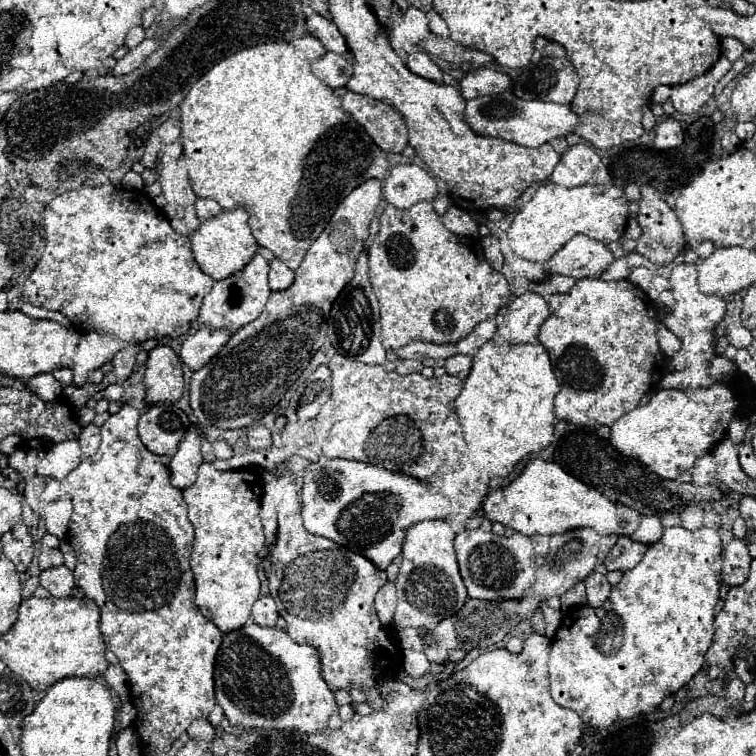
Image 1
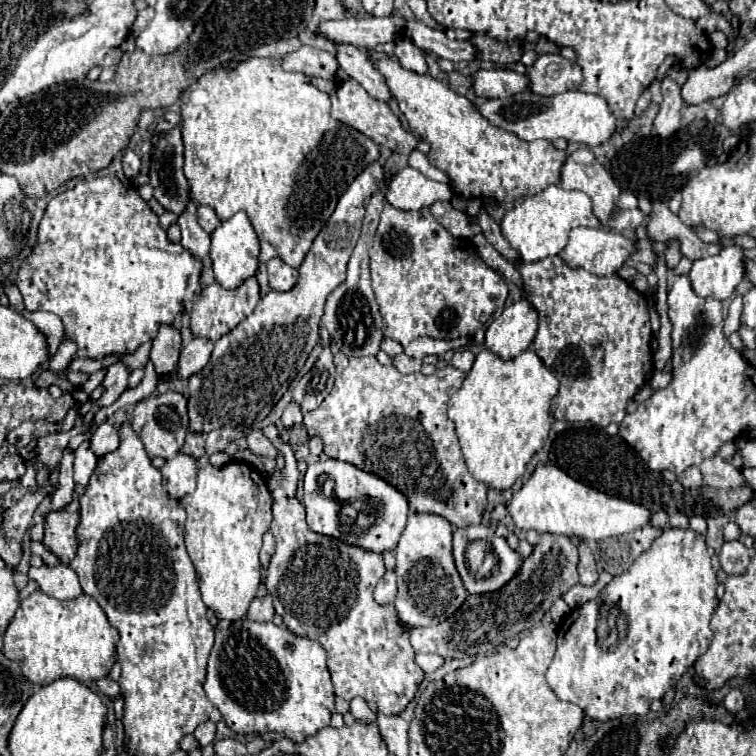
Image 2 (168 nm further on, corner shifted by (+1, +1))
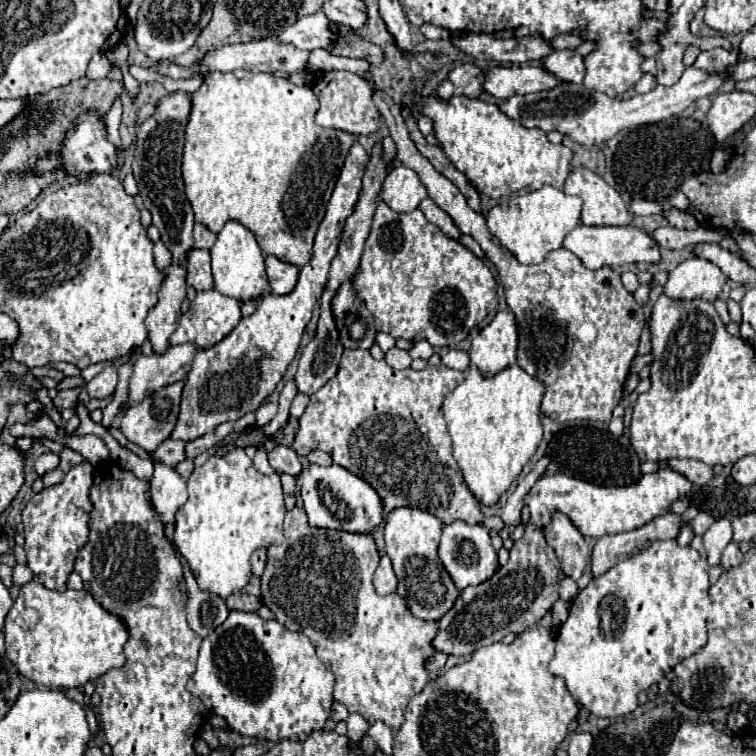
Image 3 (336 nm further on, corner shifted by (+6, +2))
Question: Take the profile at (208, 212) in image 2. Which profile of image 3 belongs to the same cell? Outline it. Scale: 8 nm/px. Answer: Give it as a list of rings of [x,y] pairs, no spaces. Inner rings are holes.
[[[194,223],[194,247],[210,249],[216,241],[216,233],[212,233],[204,223]]]

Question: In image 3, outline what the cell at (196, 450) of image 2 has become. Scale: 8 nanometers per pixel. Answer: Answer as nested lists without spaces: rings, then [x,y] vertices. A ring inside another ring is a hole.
[[[166,439],[158,451],[152,453],[154,459],[162,459],[162,463],[178,465],[180,461],[186,459],[186,441],[176,441],[176,439]]]

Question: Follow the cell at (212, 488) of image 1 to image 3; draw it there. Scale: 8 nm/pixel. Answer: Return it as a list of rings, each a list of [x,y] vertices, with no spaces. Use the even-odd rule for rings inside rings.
[[[236,447],[224,457],[210,457],[188,477],[188,501],[176,513],[174,543],[188,561],[190,571],[198,581],[198,587],[202,591],[210,591],[222,599],[228,599],[234,591],[240,591],[248,585],[252,577],[250,555],[264,543],[274,543],[276,539],[282,539],[284,513],[286,509],[280,487],[280,475],[274,473],[272,477],[268,477],[258,473],[244,449]]]

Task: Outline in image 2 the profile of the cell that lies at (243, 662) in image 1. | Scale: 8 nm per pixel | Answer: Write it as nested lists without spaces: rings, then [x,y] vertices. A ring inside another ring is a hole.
[[[247,618],[221,622],[207,660],[207,678],[203,688],[207,698],[219,708],[225,724],[237,734],[279,732],[301,744],[305,738],[329,726],[331,714],[335,712],[335,690],[325,664],[323,646],[315,640],[295,636],[285,626],[275,626],[273,622],[255,622]]]

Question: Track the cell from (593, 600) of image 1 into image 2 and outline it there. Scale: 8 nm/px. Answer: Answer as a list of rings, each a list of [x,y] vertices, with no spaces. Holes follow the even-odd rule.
[[[577,540],[577,550],[579,550],[577,570],[579,570],[581,582],[587,586],[595,584],[597,582],[597,566],[595,566],[595,558],[593,558],[591,548],[583,540]]]

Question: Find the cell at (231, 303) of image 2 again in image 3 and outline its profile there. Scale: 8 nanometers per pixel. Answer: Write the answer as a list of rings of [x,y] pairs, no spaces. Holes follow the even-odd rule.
[[[214,287],[208,291],[198,291],[196,299],[190,303],[190,309],[180,317],[180,325],[178,329],[172,333],[170,343],[172,345],[182,345],[182,343],[196,343],[198,347],[206,349],[216,345],[218,341],[222,341],[242,319],[240,313],[240,301],[226,297],[222,293],[218,293]]]

